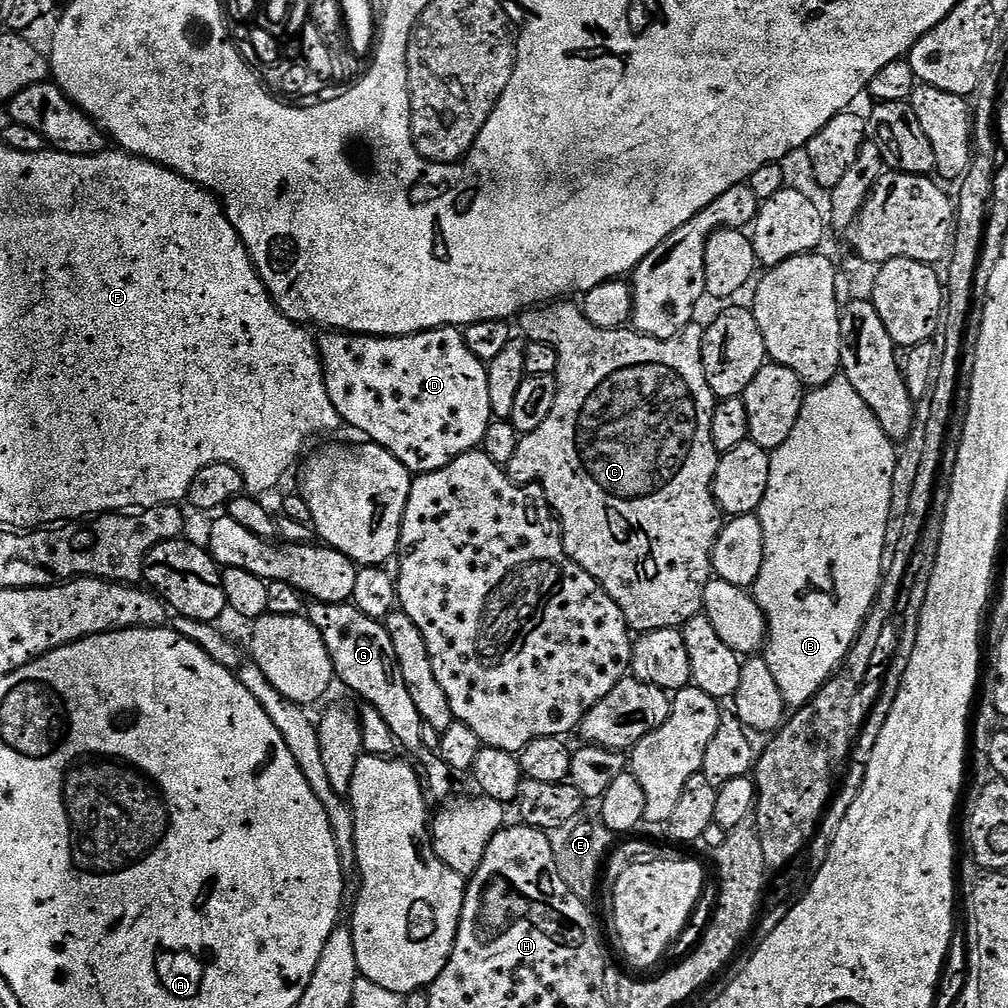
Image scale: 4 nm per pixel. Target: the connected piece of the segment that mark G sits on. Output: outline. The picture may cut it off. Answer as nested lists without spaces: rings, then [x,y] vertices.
[[[313,601],[307,607],[306,616],[326,642],[327,652],[332,660],[333,675],[337,681],[341,681],[358,694],[364,700],[363,703],[378,710],[390,726],[399,747],[402,750],[404,748],[409,757],[414,756],[415,763],[420,762],[418,766],[425,772],[423,775],[431,799],[446,799],[452,790],[452,771],[439,753],[429,750],[422,740],[424,722],[402,676],[401,666],[394,651],[394,642],[383,623],[362,614],[351,602],[332,604]]]

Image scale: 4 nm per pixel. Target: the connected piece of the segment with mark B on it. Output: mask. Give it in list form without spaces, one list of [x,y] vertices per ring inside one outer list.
[[[837,374],[833,380],[826,382],[821,388],[812,388],[805,395],[804,405],[798,414],[798,422],[794,422],[794,430],[790,430],[790,438],[786,438],[786,442],[782,442],[782,446],[778,446],[776,451],[771,453],[770,482],[766,486],[766,494],[762,498],[758,513],[764,539],[764,553],[762,554],[762,570],[754,585],[754,599],[759,608],[763,610],[764,620],[768,623],[766,659],[770,666],[770,674],[774,674],[774,682],[778,682],[778,690],[782,692],[785,705],[807,704],[812,695],[832,679],[834,673],[847,658],[848,651],[852,649],[852,643],[855,642],[856,635],[860,633],[860,627],[868,617],[868,611],[872,609],[877,592],[880,591],[880,581],[886,567],[886,549],[890,544],[888,521],[892,519],[892,483],[898,463],[898,448],[897,452],[896,448],[897,445],[882,430],[882,426],[878,426],[878,418],[874,418],[870,406],[862,402],[862,394],[858,394],[858,390],[850,386],[850,382],[844,375]]]

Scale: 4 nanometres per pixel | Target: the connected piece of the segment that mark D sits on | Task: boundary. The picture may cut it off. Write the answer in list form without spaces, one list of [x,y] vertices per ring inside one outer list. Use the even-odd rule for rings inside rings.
[[[459,327],[431,328],[425,332],[415,332],[409,336],[361,336],[339,330],[328,330],[319,337],[318,347],[330,400],[334,402],[341,421],[345,425],[349,424],[350,427],[357,428],[360,432],[365,432],[368,435],[365,437],[371,443],[381,444],[387,452],[397,456],[408,467],[409,472],[413,474],[433,472],[442,466],[446,466],[455,456],[461,456],[464,452],[479,449],[483,445],[486,430],[492,425],[494,419],[490,406],[488,370],[485,361],[479,360],[470,350],[470,346],[464,340],[464,332]]]

